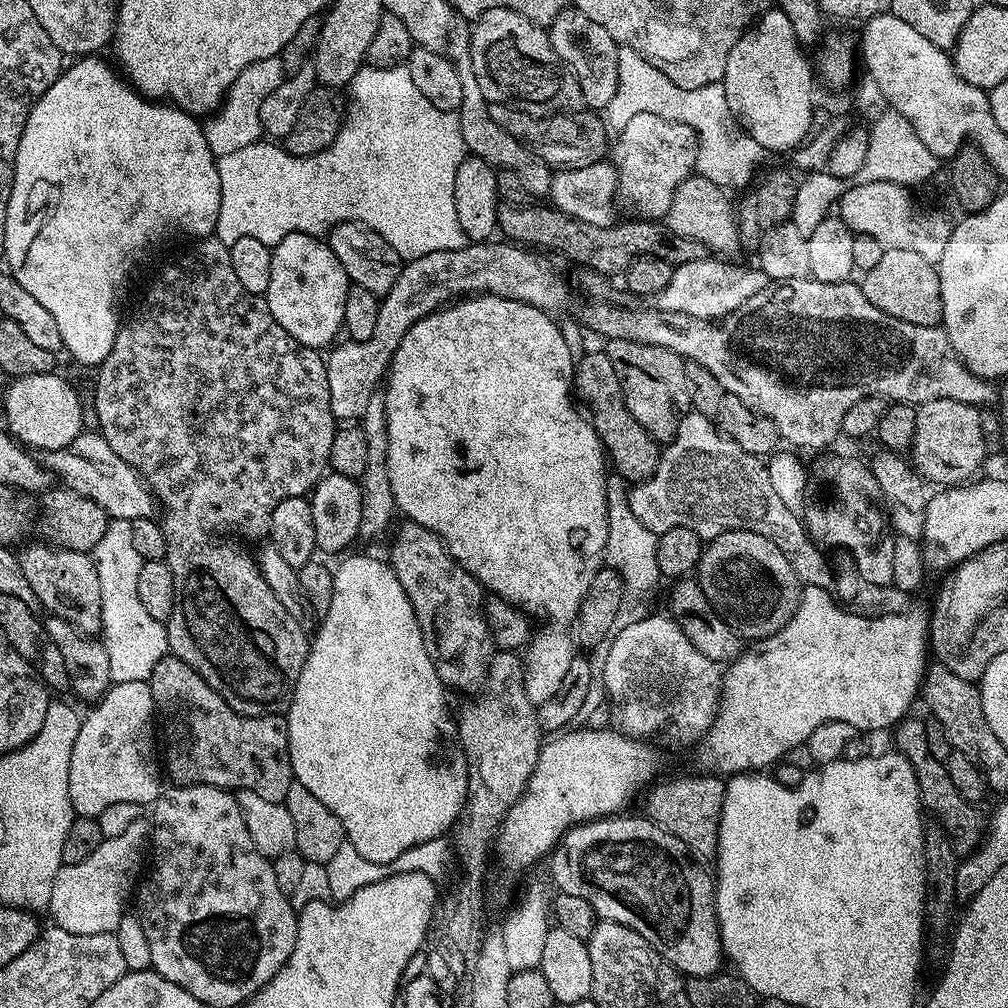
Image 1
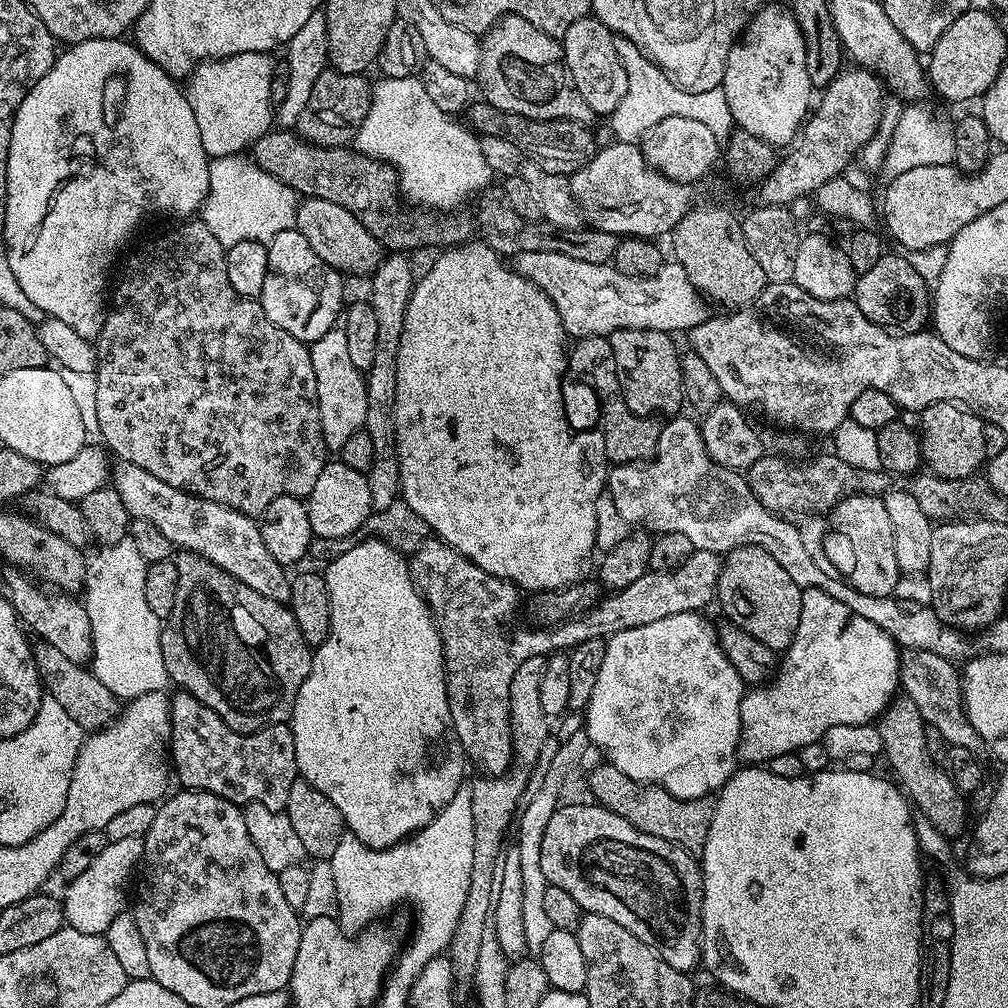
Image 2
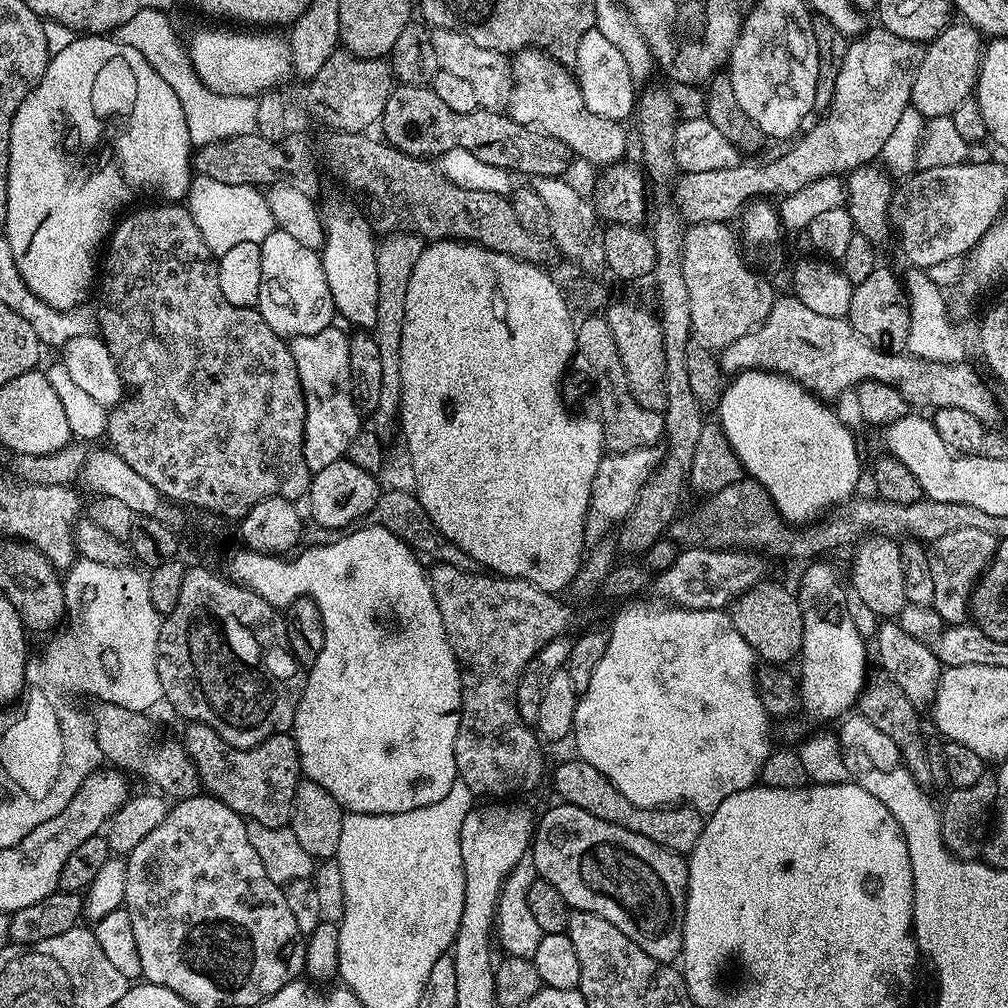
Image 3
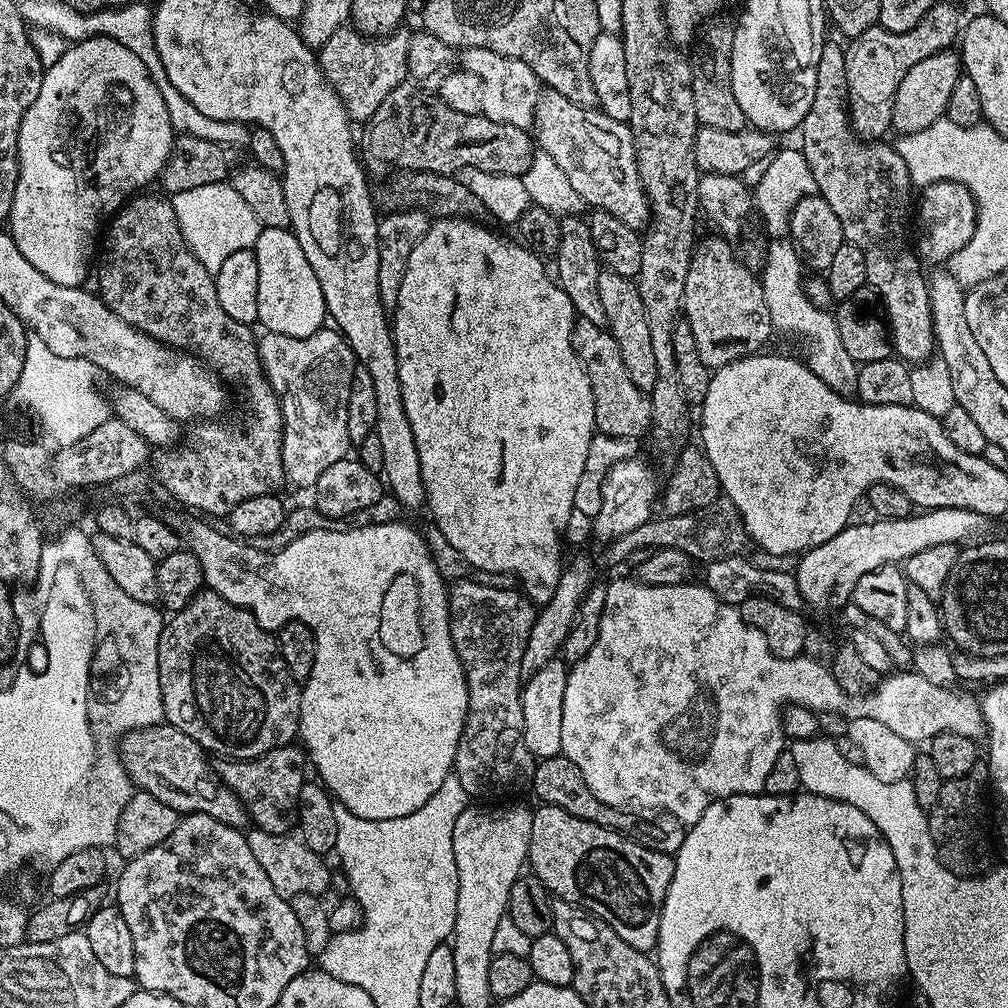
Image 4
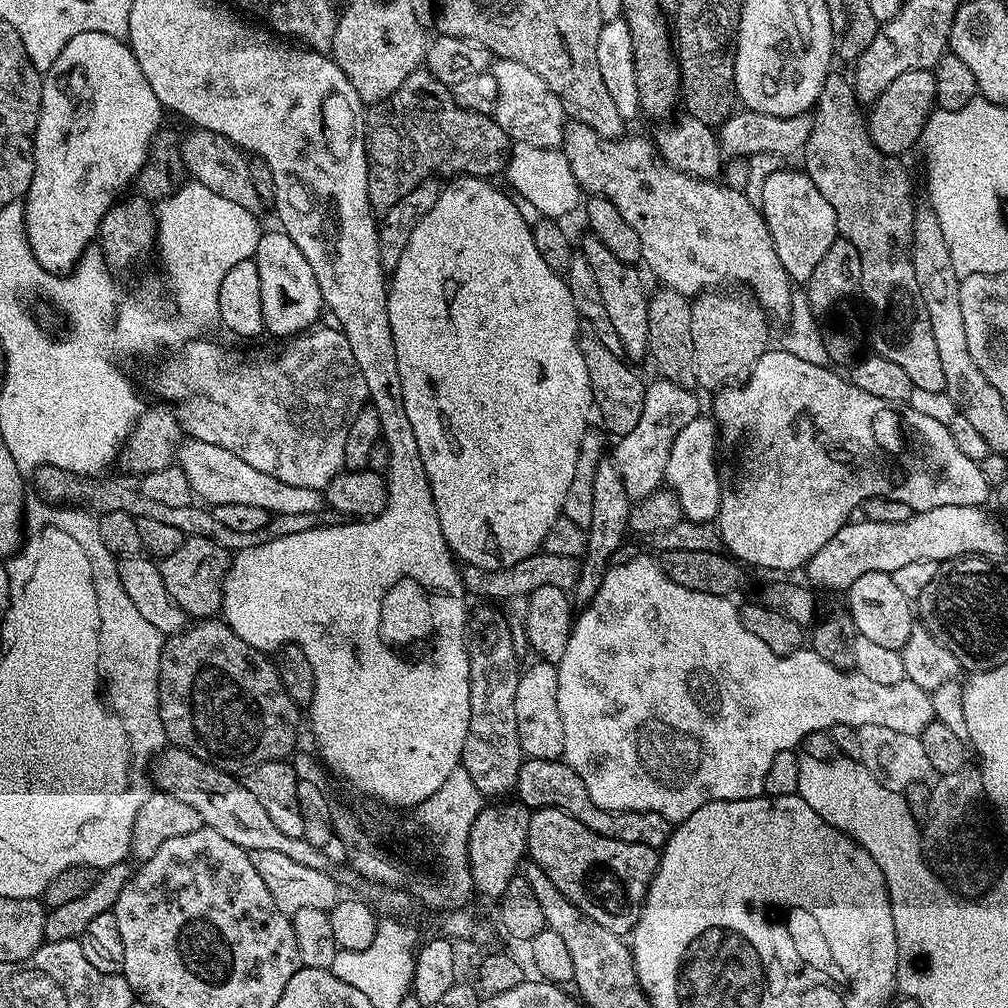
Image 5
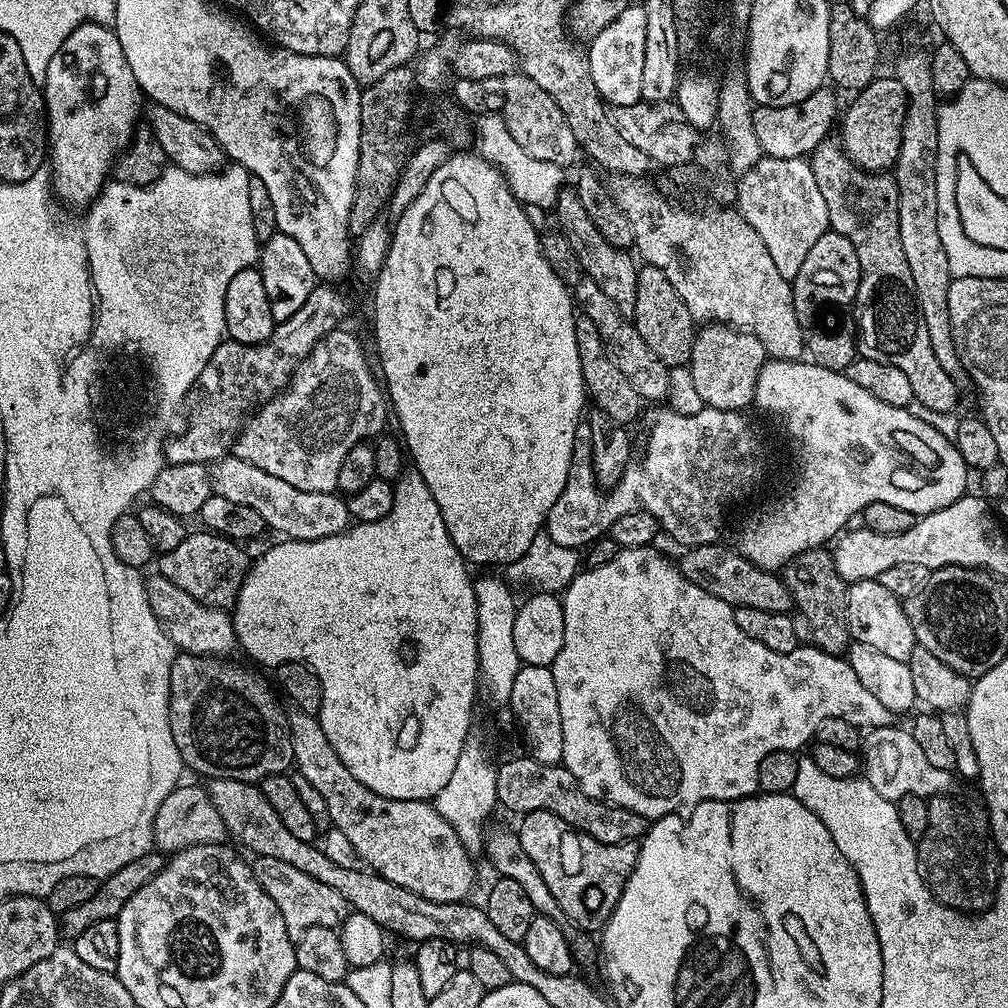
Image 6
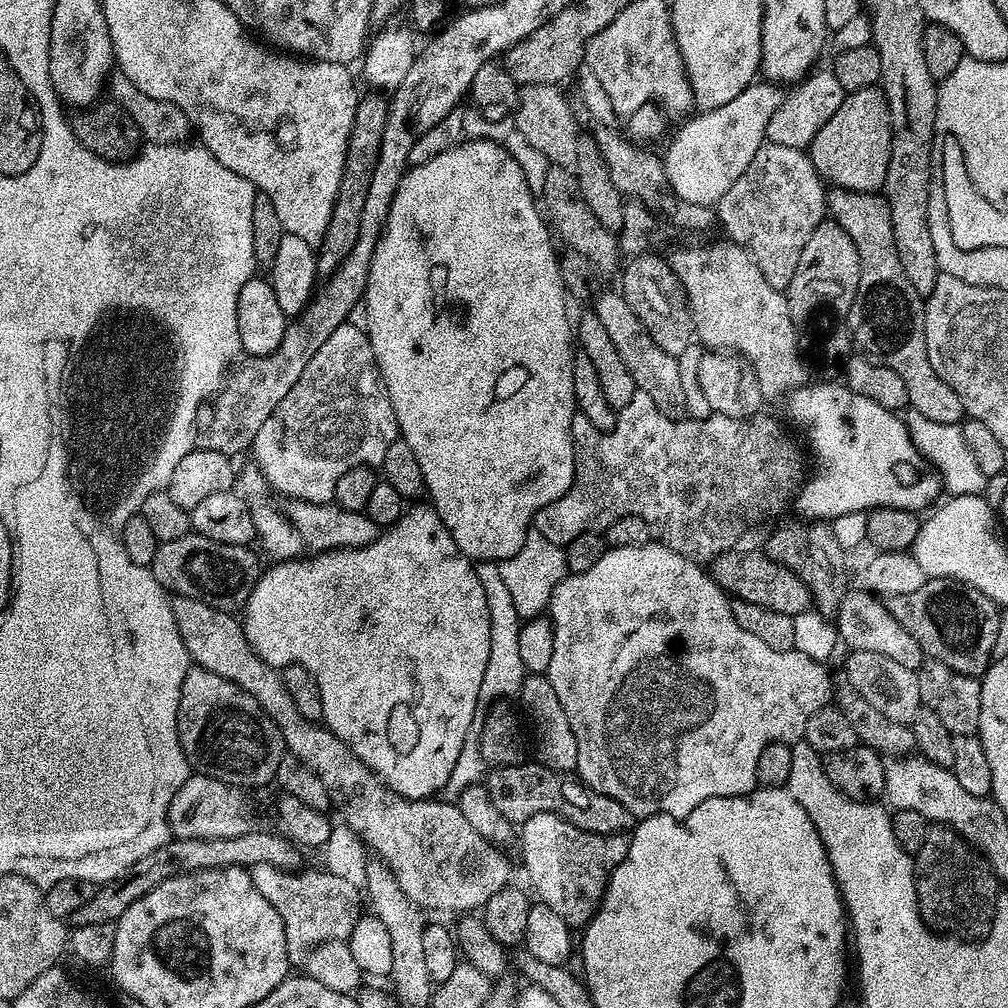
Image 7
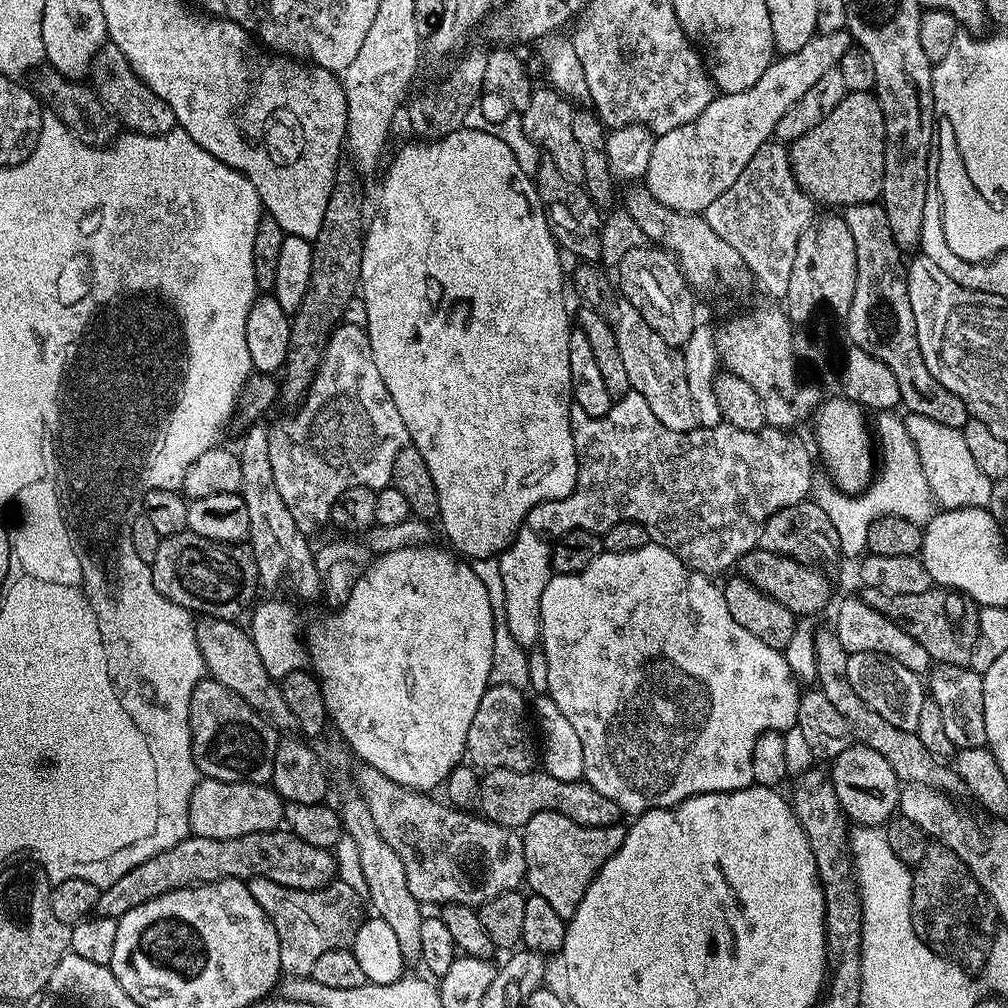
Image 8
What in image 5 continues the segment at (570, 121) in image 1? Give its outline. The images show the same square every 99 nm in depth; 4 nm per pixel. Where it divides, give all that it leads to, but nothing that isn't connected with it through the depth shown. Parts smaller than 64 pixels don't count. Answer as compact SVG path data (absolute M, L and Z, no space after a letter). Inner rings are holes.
M427 70L412 72L410 78L406 78L406 82L402 82L402 86L398 86L398 90L394 90L394 94L390 94L390 98L379 100L377 104L373 104L367 109L366 143L368 146L368 201L370 202L373 213L376 214L388 212L390 206L394 206L399 200L406 198L406 194L410 194L410 190L414 190L414 186L418 186L424 180L435 176L440 178L455 178L457 176L495 177L495 172L503 173L505 171L510 155L508 135L502 130L502 126L498 126L496 119L492 116L483 116L482 114L471 112L462 106L458 106L458 102L452 96L451 87L442 82L438 82L438 78L431 76Z

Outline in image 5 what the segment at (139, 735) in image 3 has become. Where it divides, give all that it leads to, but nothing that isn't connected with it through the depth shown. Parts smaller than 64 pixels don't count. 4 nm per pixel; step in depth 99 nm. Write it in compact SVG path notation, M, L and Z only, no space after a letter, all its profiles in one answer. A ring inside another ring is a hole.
M165 747L150 765L150 780L159 791L172 794L174 798L194 806L204 827L218 830L218 834L234 842L234 846L242 846L249 854L254 850L275 850L278 854L286 854L286 858L294 858L294 862L302 866L310 866L310 870L329 871L330 861L323 848L310 846L310 842L304 839L289 838L282 834L282 830L274 826L270 814L266 814L266 809L258 803L258 798L246 790L243 779L190 754L190 750Z

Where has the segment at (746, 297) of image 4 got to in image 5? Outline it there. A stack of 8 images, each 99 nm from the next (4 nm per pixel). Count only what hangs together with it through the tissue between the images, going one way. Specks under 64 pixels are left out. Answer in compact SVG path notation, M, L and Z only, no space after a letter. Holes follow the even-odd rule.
M705 290L692 300L690 338L694 338L696 382L701 389L719 390L739 381L770 348L770 320L764 309L755 299L743 300L724 291L728 290Z

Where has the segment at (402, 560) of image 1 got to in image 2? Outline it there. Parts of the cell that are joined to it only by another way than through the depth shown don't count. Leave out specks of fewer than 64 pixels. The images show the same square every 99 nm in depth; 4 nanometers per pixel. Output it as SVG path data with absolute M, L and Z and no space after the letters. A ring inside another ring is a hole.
M427 538L408 560L408 569L412 575L414 586L420 592L420 597L428 604L433 622L442 642L444 651L444 670L448 677L448 705L452 715L452 729L464 750L464 755L481 768L481 773L495 778L504 775L513 767L512 754L512 723L510 722L510 682L514 682L514 673L526 658L535 656L549 657L561 650L571 650L582 642L603 640L622 630L634 630L634 626L647 626L650 622L659 622L662 618L674 618L674 614L700 612L708 603L716 600L716 587L722 556L719 552L695 549L682 566L674 570L661 572L648 571L642 574L630 586L617 592L601 595L600 601L589 612L581 616L573 616L571 620L562 622L553 628L543 626L535 629L529 627L523 619L516 617L516 611L521 611L521 589L508 580L499 580L494 574L486 574L474 562L470 562L461 552L454 550L439 538Z

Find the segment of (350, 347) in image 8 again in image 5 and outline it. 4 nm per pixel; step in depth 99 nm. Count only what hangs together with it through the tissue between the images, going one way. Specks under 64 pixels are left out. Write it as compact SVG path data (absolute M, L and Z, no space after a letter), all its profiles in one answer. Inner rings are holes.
M336 326L320 327L289 339L285 343L288 345L269 360L228 360L227 354L208 338L194 339L173 351L169 360L161 362L152 388L163 403L174 409L181 429L191 439L214 442L214 446L238 454L254 470L262 470L262 474L270 474L289 486L323 490L344 468L350 422L354 422L369 398L366 378L362 378L362 370L354 362L344 333Z

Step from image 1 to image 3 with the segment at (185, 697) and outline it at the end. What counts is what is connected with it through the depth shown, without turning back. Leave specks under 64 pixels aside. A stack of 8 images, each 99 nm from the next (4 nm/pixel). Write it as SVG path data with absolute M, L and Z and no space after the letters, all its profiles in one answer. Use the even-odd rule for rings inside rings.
M192 722L187 727L182 743L198 770L205 793L226 802L226 806L243 816L245 821L257 820L262 826L271 828L291 825L294 794L302 779L295 736L277 732L253 748L235 748L205 724Z

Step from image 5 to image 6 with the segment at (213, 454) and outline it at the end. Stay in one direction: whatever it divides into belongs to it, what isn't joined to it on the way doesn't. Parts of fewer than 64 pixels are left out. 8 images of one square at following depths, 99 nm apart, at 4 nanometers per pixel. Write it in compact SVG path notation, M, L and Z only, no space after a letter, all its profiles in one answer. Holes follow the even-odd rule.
M229 454L215 461L210 468L211 491L215 495L227 498L230 502L239 502L241 506L250 506L262 514L265 525L281 537L290 540L317 540L342 534L353 523L348 509L348 501L336 492L319 492L318 490L298 490L266 470L258 470L250 462Z

